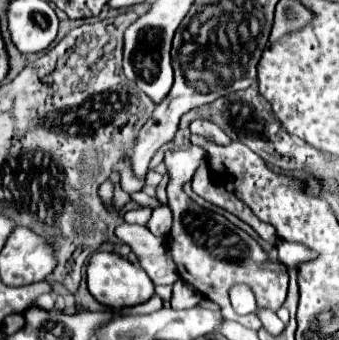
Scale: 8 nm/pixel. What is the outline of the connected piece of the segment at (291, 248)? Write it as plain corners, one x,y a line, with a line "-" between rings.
277,243
277,251
279,251
279,261
283,265
293,265
293,267
317,255
315,251
309,251
307,247
301,247
299,243

